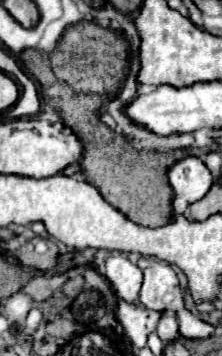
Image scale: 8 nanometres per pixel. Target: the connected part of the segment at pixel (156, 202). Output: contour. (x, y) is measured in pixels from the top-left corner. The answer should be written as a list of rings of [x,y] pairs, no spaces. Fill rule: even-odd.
[[[24,50],[20,54],[26,68],[36,76],[42,86],[42,96],[52,104],[52,108],[62,116],[64,124],[70,126],[78,138],[84,142],[84,158],[80,166],[84,168],[86,180],[100,190],[100,194],[120,212],[124,212],[130,220],[140,226],[160,228],[172,222],[172,186],[168,186],[168,166],[172,162],[180,162],[180,158],[188,156],[188,150],[170,150],[170,152],[138,152],[128,146],[128,140],[122,134],[112,134],[104,122],[100,122],[100,106],[108,98],[104,96],[88,96],[74,94],[66,82],[60,82],[52,70],[48,54],[42,50]]]

